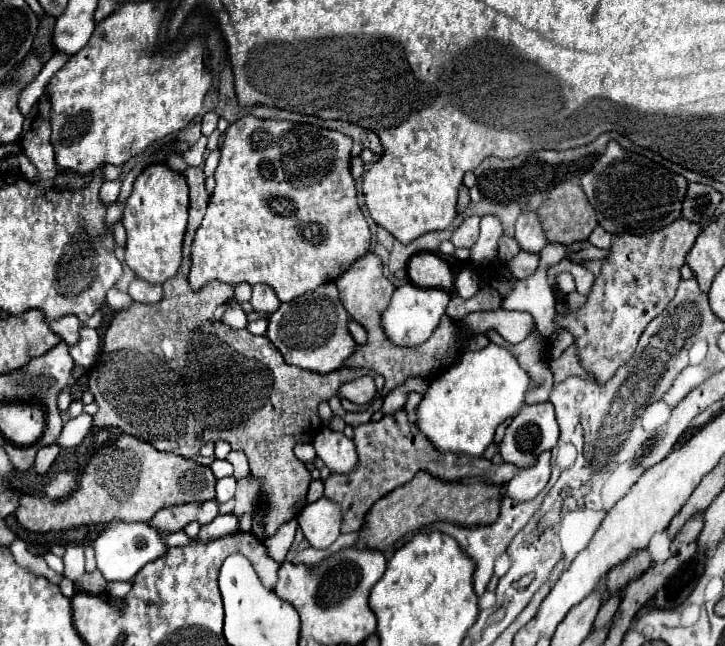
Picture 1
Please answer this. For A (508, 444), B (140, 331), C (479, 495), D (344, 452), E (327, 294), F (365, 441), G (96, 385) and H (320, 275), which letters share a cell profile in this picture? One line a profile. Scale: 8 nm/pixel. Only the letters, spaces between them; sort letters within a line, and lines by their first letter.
A
B G
C
D
E
F
H

